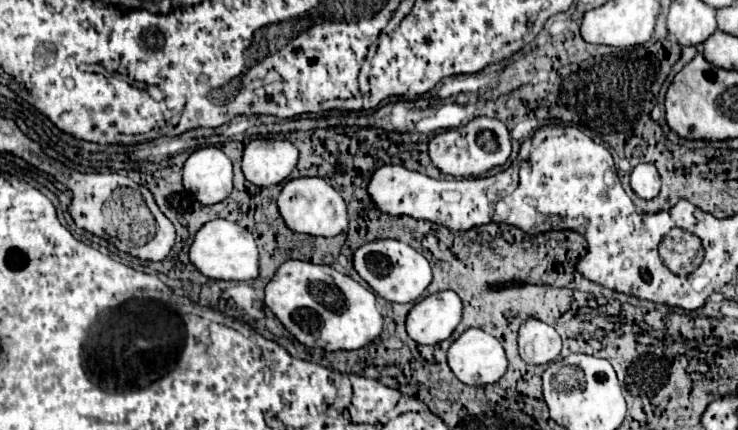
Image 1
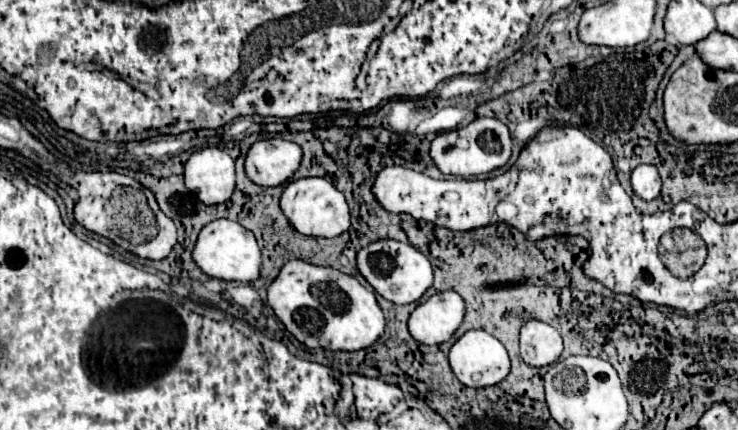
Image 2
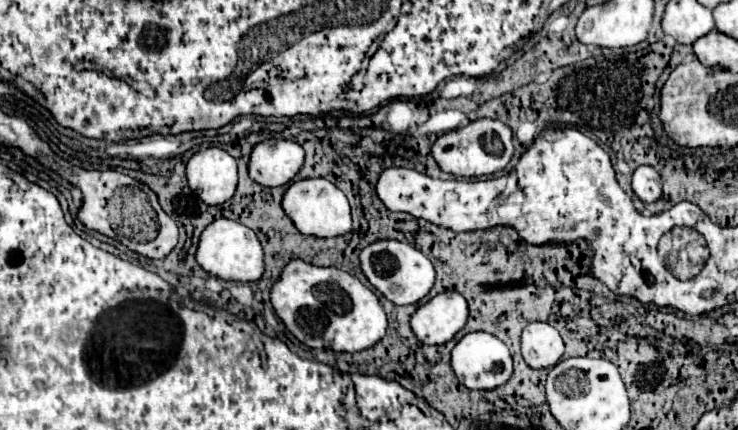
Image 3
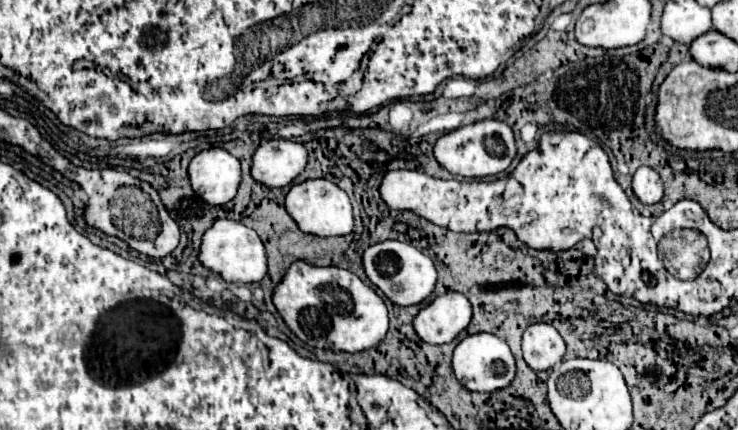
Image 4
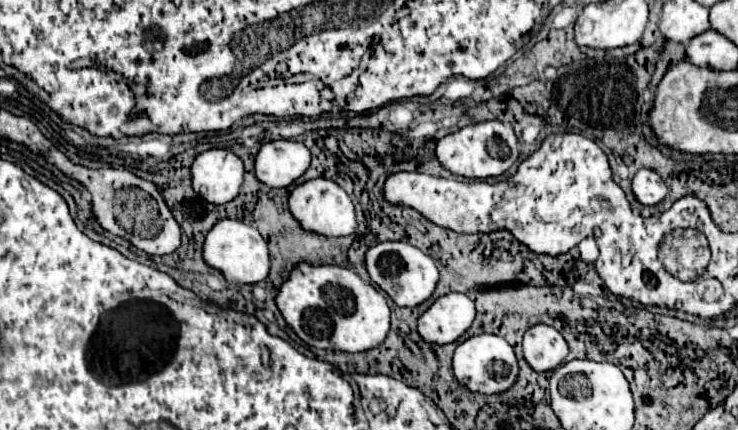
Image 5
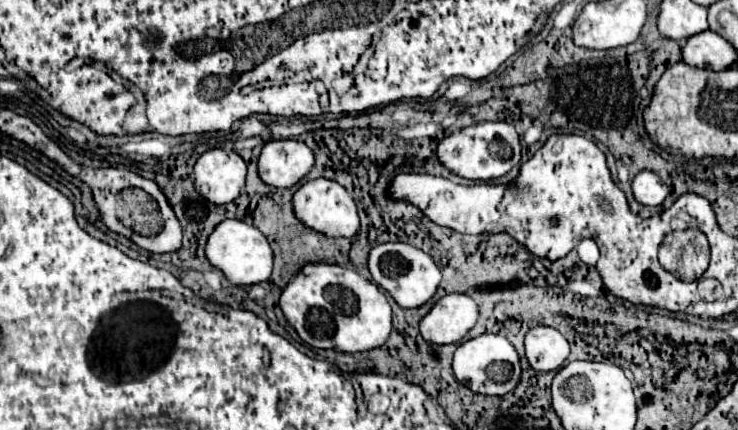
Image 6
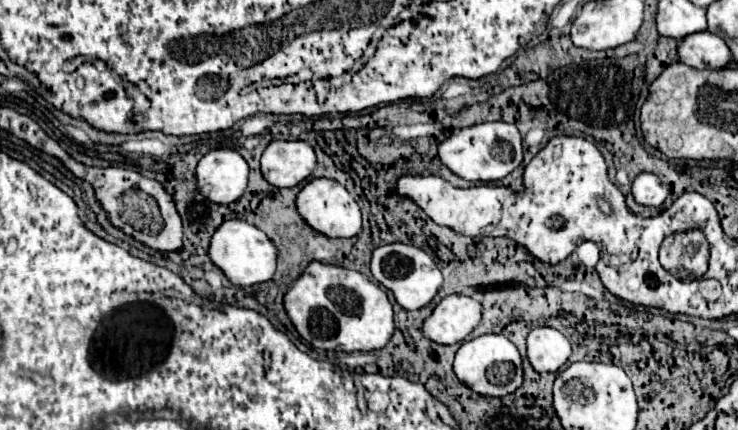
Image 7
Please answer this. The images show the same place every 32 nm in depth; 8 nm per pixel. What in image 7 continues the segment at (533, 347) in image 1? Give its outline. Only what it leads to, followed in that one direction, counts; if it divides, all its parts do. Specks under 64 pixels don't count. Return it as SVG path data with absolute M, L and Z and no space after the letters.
M538 326L526 338L528 360L536 372L558 372L570 358L570 342L556 328Z

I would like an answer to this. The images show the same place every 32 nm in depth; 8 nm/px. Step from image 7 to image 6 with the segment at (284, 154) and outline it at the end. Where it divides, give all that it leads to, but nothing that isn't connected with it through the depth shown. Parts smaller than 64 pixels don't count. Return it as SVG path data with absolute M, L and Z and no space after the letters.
M298 140L266 142L258 158L258 176L268 186L290 188L308 174L314 164L312 150Z

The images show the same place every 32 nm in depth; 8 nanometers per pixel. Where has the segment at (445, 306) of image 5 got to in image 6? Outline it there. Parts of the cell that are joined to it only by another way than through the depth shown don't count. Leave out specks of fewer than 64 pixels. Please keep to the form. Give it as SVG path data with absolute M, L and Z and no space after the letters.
M466 294L442 296L420 320L420 334L432 344L454 344L462 340L478 320L478 306Z

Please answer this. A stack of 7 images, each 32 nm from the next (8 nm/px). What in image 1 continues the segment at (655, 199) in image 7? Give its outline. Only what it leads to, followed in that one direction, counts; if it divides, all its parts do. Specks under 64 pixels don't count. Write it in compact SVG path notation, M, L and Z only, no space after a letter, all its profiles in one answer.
M638 164L630 174L630 186L640 198L654 198L660 192L660 174L654 164Z

